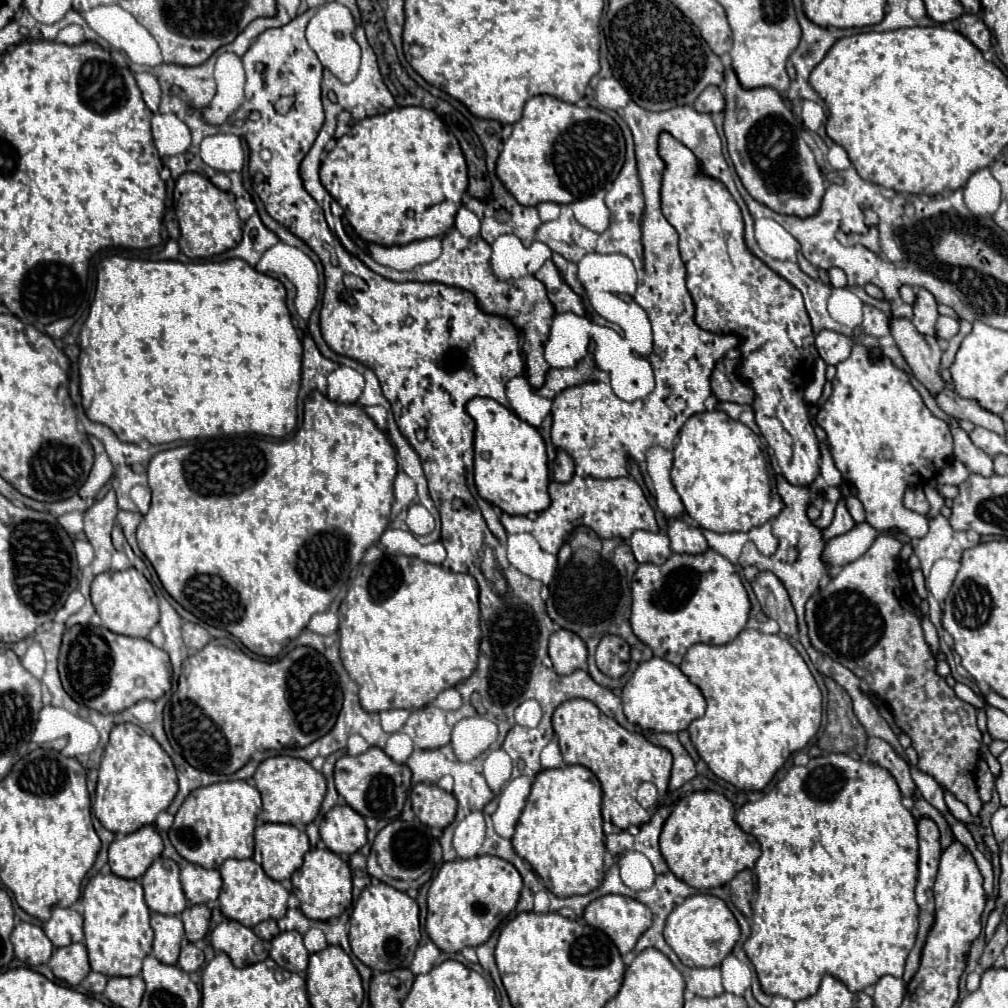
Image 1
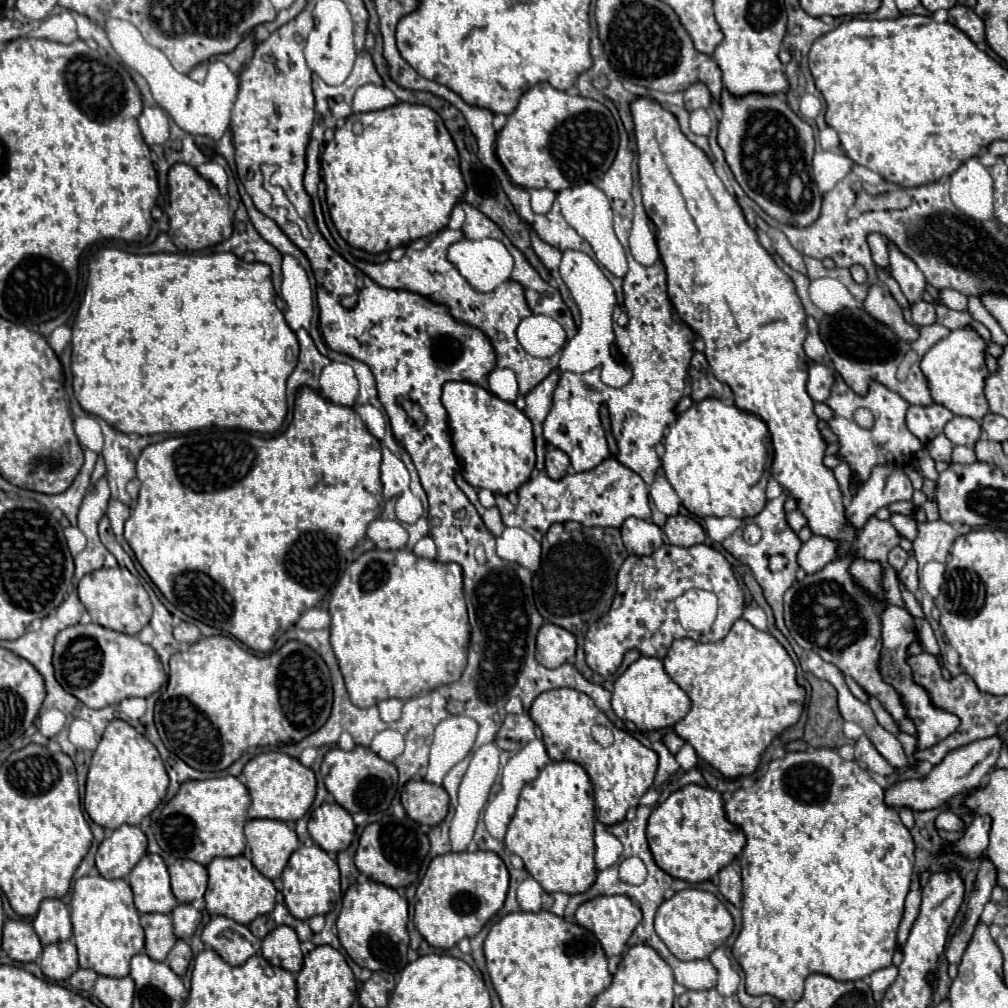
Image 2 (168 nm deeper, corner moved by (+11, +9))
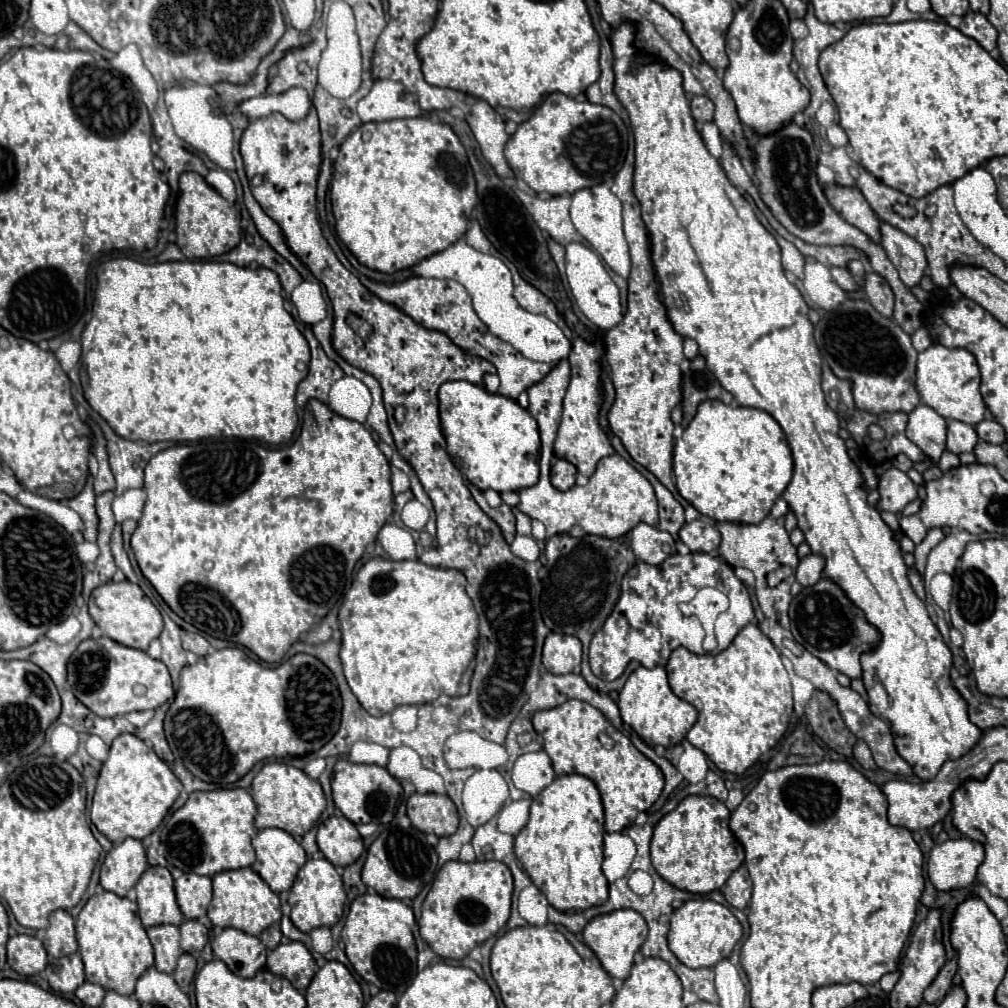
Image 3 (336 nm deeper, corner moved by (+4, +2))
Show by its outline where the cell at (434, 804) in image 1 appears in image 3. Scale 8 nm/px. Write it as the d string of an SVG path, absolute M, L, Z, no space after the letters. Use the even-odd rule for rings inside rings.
M418 794L408 798L408 818L424 834L450 836L458 828L458 812L446 794Z

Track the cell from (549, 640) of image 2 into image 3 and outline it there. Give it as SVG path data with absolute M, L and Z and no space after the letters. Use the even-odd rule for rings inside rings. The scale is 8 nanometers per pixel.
M550 632L544 642L542 664L552 674L570 674L580 672L582 644L578 638L568 634Z

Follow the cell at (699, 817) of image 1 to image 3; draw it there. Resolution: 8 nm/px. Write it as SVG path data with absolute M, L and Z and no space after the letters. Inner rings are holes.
M688 796L656 826L650 844L656 872L680 890L708 894L720 890L730 874L744 862L744 846L730 832L730 810L712 796Z

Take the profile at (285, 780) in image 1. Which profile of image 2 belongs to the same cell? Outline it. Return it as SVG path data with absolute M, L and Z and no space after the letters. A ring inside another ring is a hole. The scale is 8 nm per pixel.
M277 751L259 753L245 765L243 775L245 775L247 791L251 795L249 819L263 817L263 819L277 819L277 821L285 821L293 825L313 805L313 799L315 799L313 771L285 753L277 753Z

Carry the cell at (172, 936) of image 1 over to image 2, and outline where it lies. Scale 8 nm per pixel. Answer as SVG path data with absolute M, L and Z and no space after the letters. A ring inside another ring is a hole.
M147 913L141 915L141 927L145 931L145 953L153 961L165 961L177 941L171 917L163 913Z

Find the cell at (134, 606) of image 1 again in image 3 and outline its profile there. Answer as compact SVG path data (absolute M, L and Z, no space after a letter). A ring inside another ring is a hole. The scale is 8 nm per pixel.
M128 580L108 582L108 584L94 588L88 608L90 608L92 620L98 624L98 628L102 630L104 636L108 636L124 646L138 648L138 650L146 650L148 644L160 636L162 626L164 626L162 616L160 616L158 608L152 604L152 600L142 592L142 588L138 584L132 584Z

